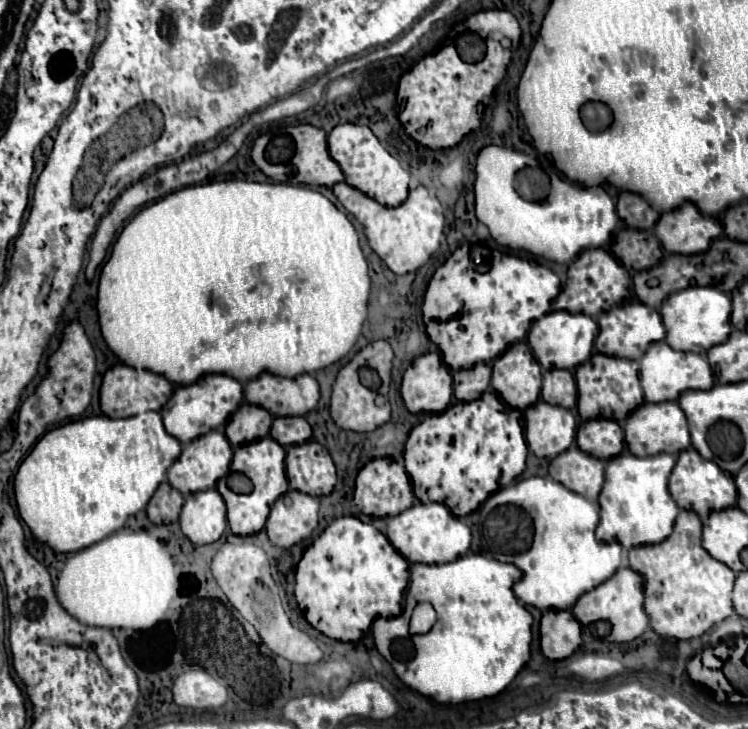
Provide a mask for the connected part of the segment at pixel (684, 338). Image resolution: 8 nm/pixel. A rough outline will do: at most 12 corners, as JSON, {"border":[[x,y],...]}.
{"border":[[686,288],[660,310],[666,344],[706,356],[732,332],[730,298]]}

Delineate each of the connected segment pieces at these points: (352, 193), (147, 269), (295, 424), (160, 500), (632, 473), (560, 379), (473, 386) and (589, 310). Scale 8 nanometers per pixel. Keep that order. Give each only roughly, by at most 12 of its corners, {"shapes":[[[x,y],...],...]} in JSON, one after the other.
{"shapes":[[[346,182],[332,190],[394,274],[438,250],[444,208],[424,186],[388,208]],[[306,186],[142,208],[96,308],[178,386],[344,358],[358,232]],[[300,416],[274,418],[268,436],[282,446],[304,444],[312,428]],[[162,482],[146,512],[154,524],[178,520],[182,494]],[[670,454],[606,464],[598,542],[666,540]],[[570,370],[544,374],[542,400],[576,406],[576,380]],[[490,366],[454,374],[454,396],[476,400],[490,388]],[[610,252],[570,264],[555,309],[596,316],[629,298]]]}

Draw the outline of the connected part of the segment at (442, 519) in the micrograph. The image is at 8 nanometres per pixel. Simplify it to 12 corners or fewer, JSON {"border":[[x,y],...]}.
{"border":[[438,502],[388,518],[410,564],[470,550],[470,528]]}

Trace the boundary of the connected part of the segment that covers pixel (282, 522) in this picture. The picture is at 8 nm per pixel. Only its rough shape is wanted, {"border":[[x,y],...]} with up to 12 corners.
{"border":[[288,490],[274,502],[266,534],[292,548],[318,526],[318,498]]}

